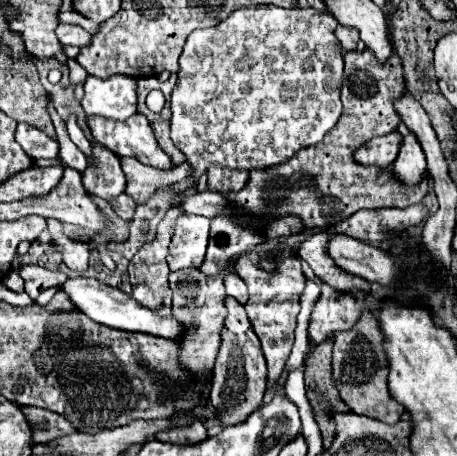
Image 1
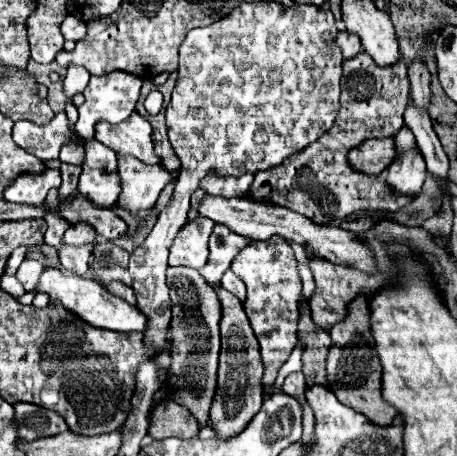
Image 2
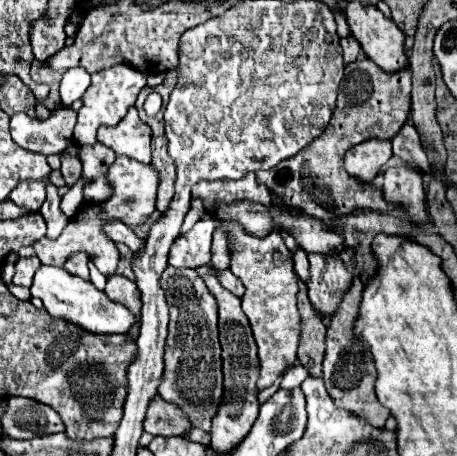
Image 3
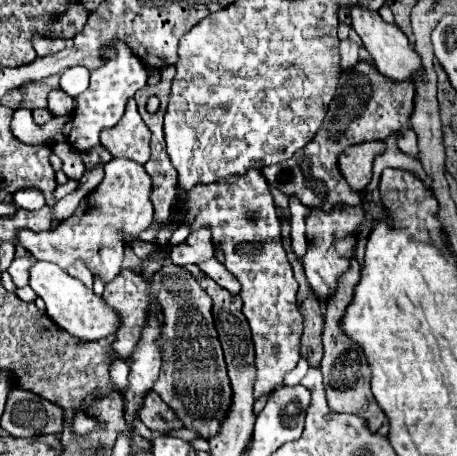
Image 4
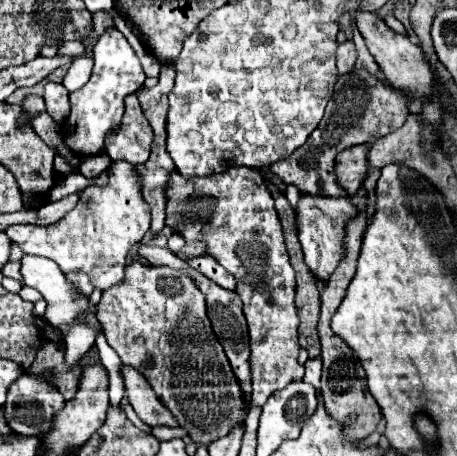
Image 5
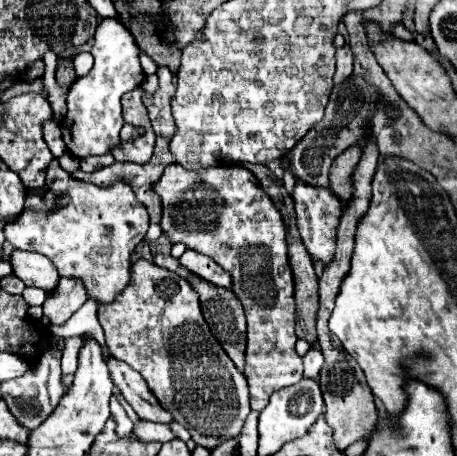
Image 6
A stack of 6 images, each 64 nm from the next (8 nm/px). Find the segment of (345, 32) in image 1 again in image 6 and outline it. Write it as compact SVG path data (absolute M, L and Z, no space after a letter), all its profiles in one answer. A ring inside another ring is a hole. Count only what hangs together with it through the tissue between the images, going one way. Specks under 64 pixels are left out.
M344 46L336 50L336 74L334 74L334 84L342 84L352 76L352 52L350 46Z

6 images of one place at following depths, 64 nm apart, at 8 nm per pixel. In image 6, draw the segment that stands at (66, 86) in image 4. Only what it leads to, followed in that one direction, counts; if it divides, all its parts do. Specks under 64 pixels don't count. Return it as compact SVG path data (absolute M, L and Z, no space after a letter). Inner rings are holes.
M82 52L82 54L78 54L78 56L74 58L74 68L76 68L76 78L84 76L84 72L92 68L92 64L94 64L94 58L90 56L90 52Z

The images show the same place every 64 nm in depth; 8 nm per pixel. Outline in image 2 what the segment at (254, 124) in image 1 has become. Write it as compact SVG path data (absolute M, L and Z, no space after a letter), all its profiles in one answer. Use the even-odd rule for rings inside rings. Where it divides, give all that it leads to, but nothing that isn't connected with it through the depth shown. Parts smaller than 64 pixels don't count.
M244 2L238 8L234 8L228 16L212 22L210 26L202 26L202 28L194 28L186 34L182 46L180 46L180 68L178 68L178 82L174 86L172 92L172 100L166 108L166 126L168 126L168 138L172 142L172 148L176 152L176 156L182 162L180 168L180 176L176 178L176 188L174 194L170 198L170 202L166 204L166 208L158 214L158 220L154 224L154 228L150 230L148 238L144 240L144 244L140 248L136 248L130 256L130 276L132 276L132 288L136 292L138 298L138 308L144 312L144 316L148 318L146 330L144 330L144 346L146 348L154 348L160 350L168 344L168 324L170 324L170 296L168 296L168 284L166 284L166 268L168 268L168 248L172 246L176 234L180 232L180 228L186 224L186 214L190 208L190 196L196 190L196 184L210 172L216 172L218 176L242 176L246 172L258 172L258 170L270 170L274 166L278 166L284 158L304 150L308 144L316 142L334 122L336 112L338 112L338 98L340 98L340 78L342 78L342 52L336 44L336 24L334 20L330 20L330 10L324 10L322 6L312 6L312 4L294 4L294 6L282 6L278 2Z

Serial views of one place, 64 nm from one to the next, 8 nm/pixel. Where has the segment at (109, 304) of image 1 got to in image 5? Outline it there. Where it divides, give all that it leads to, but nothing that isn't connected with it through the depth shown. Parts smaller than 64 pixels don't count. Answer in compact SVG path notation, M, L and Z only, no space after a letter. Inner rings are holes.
M24 254L20 264L24 284L36 288L48 302L44 314L44 320L48 324L72 324L76 314L88 308L88 298L76 300L76 296L72 296L72 288L68 288L66 276L60 272L60 268L56 268L56 264L52 264L52 260L44 256ZM74 326L70 330L70 334L64 338L64 362L66 362L66 366L74 368L80 362L80 358L88 352L88 348L92 348L94 336L96 336L96 332L88 326Z

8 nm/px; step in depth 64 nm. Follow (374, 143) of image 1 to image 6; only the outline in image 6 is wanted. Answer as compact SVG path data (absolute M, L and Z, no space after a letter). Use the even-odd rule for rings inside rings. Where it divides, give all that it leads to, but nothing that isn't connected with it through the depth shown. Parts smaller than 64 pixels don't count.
M352 146L338 154L330 168L330 190L342 204L348 202L348 192L352 192L352 186L348 184L348 172L352 172L352 164L356 164L356 160L360 160L360 148Z

